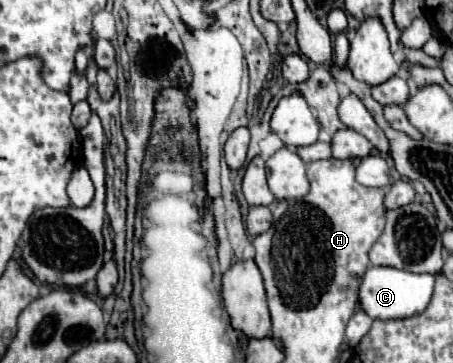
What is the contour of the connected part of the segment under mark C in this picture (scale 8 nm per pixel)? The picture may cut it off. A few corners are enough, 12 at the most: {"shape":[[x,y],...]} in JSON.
{"shape":[[367,268],[361,308],[373,320],[421,314],[433,274]]}

